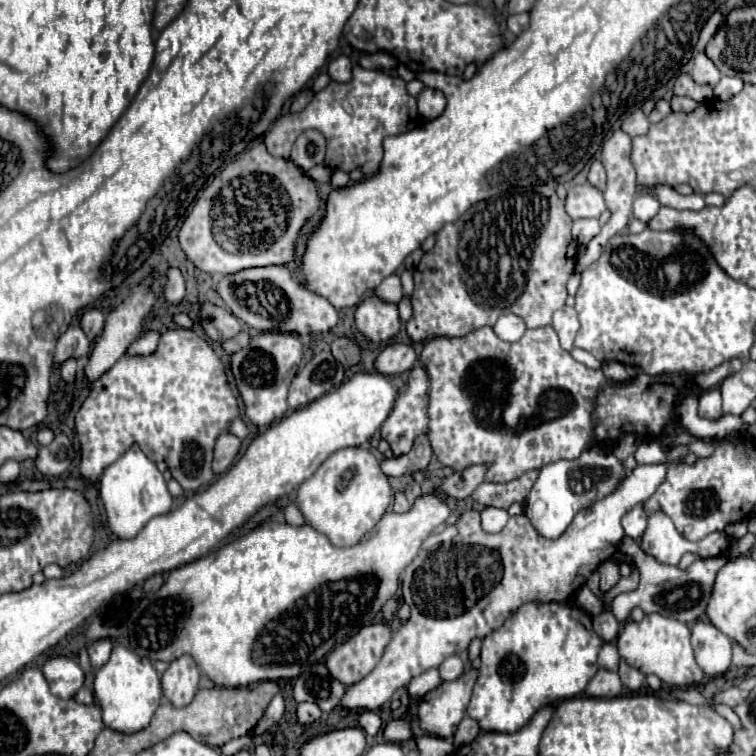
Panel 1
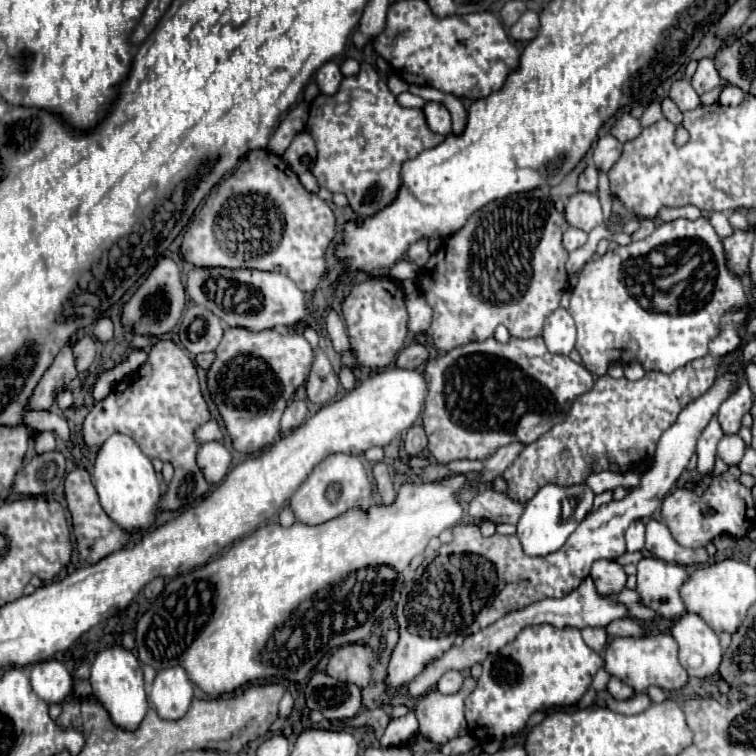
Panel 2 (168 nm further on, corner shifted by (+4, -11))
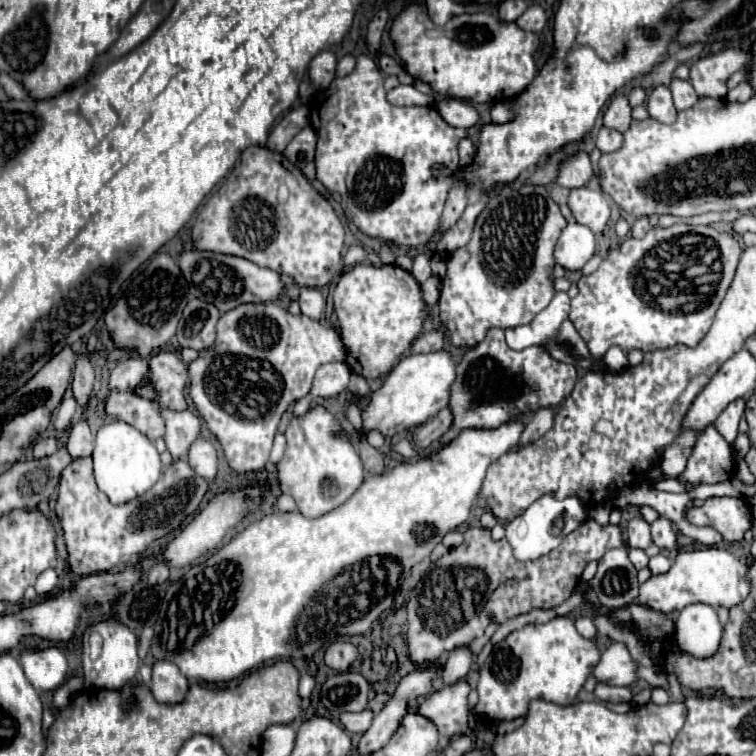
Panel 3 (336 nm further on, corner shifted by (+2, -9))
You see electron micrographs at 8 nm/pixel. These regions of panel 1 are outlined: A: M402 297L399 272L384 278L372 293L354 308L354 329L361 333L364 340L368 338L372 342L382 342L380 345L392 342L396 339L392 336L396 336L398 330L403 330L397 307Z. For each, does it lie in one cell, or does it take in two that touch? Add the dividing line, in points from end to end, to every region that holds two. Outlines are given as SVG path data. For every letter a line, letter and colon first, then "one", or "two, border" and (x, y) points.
A: two, border (371, 294), (376, 295), (384, 302), (396, 305)

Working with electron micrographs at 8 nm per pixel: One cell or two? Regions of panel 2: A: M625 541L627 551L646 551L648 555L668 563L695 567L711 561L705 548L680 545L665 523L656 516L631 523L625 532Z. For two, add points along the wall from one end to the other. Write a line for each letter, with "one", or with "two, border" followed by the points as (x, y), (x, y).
A: two, border (646, 520), (644, 522), (645, 550)

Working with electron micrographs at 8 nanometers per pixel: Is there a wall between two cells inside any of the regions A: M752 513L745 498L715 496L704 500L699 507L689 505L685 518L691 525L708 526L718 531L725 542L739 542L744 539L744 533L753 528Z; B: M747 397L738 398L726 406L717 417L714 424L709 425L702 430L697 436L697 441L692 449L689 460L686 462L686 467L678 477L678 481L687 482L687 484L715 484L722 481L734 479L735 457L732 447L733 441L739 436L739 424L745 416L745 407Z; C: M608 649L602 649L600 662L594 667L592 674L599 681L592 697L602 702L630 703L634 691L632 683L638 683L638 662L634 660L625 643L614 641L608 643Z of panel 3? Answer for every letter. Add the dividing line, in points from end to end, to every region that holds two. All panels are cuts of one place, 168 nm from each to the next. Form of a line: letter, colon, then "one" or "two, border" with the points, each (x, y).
A: one
B: two, border (714, 424), (714, 427), (731, 444)
C: two, border (599, 682), (628, 685), (631, 687)

